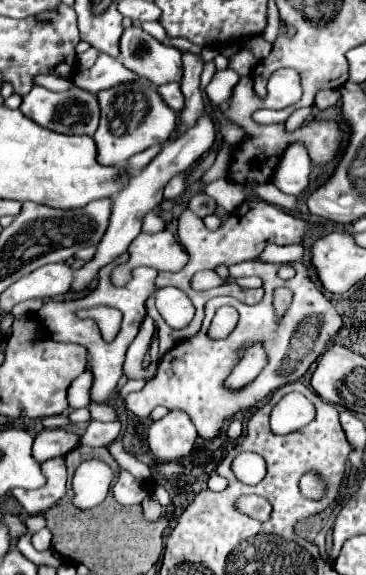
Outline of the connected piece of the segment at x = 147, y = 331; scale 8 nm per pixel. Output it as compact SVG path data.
M146 316L140 326L134 344L129 346L126 353L123 372L128 376L128 379L144 378L148 382L154 377L157 363L152 363L148 367L142 366L144 358L146 358L146 352L150 348L152 338L154 338L154 330L156 330L154 320L150 316Z

